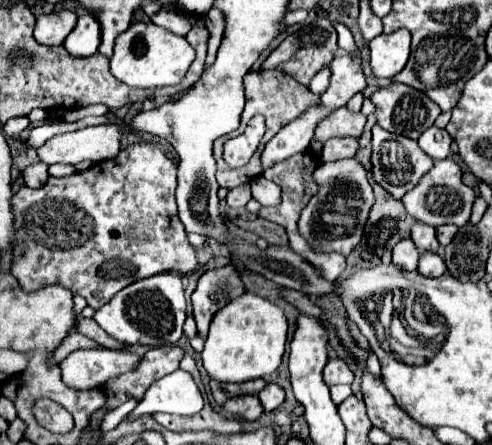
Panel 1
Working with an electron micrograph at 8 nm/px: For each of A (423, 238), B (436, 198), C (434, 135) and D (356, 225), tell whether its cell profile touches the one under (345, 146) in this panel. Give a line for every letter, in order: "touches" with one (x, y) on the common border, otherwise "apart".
A: apart
B: apart
C: apart
D: touches (338, 159)

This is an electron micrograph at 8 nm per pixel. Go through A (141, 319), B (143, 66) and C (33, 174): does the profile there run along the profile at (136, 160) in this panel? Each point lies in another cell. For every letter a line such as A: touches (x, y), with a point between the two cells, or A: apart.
A: touches (142, 279)
B: apart
C: touches (38, 188)

